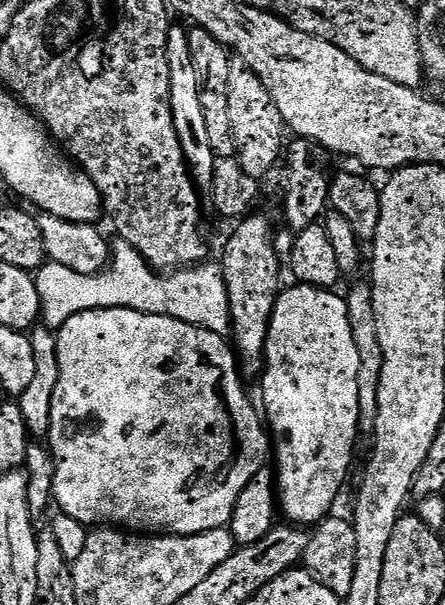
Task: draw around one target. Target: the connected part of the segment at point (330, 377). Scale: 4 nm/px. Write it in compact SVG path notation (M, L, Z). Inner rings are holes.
M297 283L296 288L285 287L280 295L276 297L276 305L272 311L272 321L268 327L268 341L264 344L263 359L268 359L268 365L264 368L264 408L266 413L266 424L270 429L274 440L274 460L276 456L276 492L280 495L278 508L285 521L296 526L315 526L329 515L332 503L336 495L344 488L344 479L352 468L352 451L356 448L356 434L361 431L359 418L359 396L358 396L358 372L359 360L358 349L354 344L354 335L351 334L350 318L347 316L347 302L339 291L327 288L315 288L309 284Z

